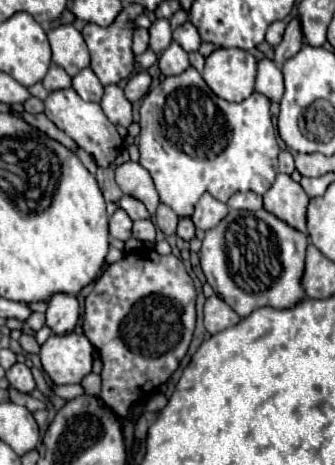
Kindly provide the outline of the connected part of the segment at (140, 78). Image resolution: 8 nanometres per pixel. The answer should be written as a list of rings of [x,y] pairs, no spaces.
[[[136,72],[134,76],[130,76],[130,80],[126,82],[124,86],[124,94],[130,102],[136,102],[140,100],[146,92],[148,92],[148,86],[150,86],[150,76],[148,72]]]

